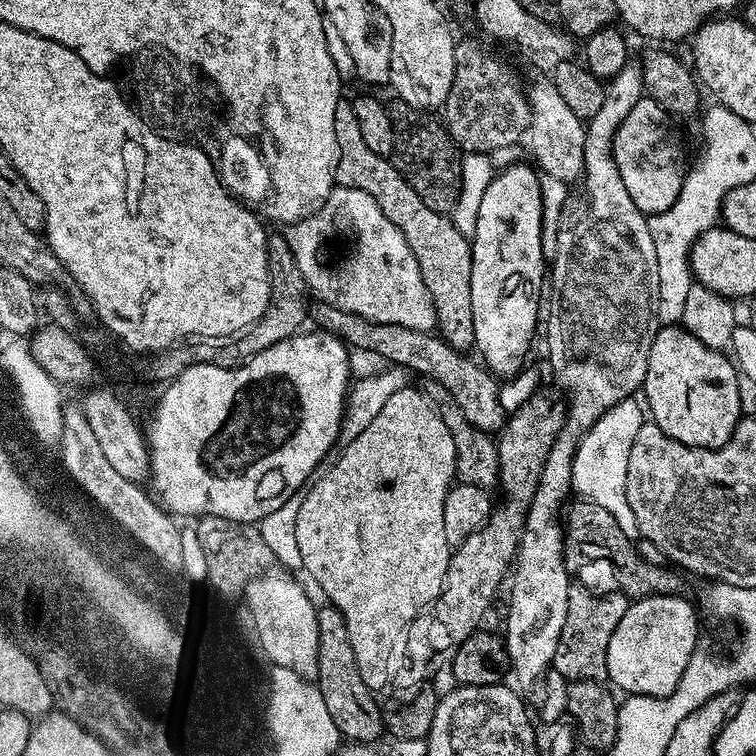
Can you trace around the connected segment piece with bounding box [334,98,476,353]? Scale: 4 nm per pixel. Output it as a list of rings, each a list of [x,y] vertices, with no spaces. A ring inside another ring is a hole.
[[[341,98],[334,110],[334,138],[338,149],[335,183],[345,188],[357,188],[370,194],[370,198],[374,198],[374,202],[378,202],[378,206],[382,206],[382,214],[386,214],[386,218],[390,218],[390,222],[394,222],[394,226],[398,226],[398,230],[402,230],[410,250],[414,250],[414,258],[418,258],[418,266],[422,270],[422,282],[426,282],[426,290],[430,290],[430,298],[434,302],[434,310],[436,311],[436,328],[439,335],[450,347],[467,353],[476,343],[474,308],[470,306],[470,270],[472,269],[470,240],[459,232],[451,215],[439,212],[435,206],[422,202],[420,195],[409,186],[404,175],[394,167],[389,157],[374,154],[374,150],[370,150],[366,146],[366,141],[362,138],[362,130],[358,130],[358,118],[354,114],[351,99]]]

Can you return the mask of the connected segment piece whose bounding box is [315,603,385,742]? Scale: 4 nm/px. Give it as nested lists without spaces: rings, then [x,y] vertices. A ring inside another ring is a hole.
[[[325,603],[317,607],[318,618],[318,670],[315,679],[325,699],[326,707],[334,726],[340,731],[341,737],[348,742],[376,742],[385,731],[381,705],[376,704],[373,689],[362,682],[358,674],[358,666],[354,662],[354,646],[350,634],[346,634],[346,618],[334,605]],[[324,607],[324,608],[323,608]]]

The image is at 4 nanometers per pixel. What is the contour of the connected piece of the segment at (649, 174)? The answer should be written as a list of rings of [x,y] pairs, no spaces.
[[[645,98],[638,101],[630,114],[626,114],[612,139],[618,174],[622,174],[622,182],[626,182],[630,198],[634,198],[634,206],[645,214],[669,210],[682,190],[686,173],[684,144],[671,122],[669,113],[658,101]]]

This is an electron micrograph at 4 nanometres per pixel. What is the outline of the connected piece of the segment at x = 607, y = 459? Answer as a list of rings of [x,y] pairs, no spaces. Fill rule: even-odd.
[[[629,398],[618,402],[596,419],[596,424],[585,434],[576,449],[572,467],[572,483],[575,491],[585,500],[592,500],[598,506],[608,508],[614,514],[614,522],[629,534],[636,532],[634,510],[626,502],[626,462],[630,462],[630,446],[634,446],[634,434],[646,422],[646,412],[641,401]]]

